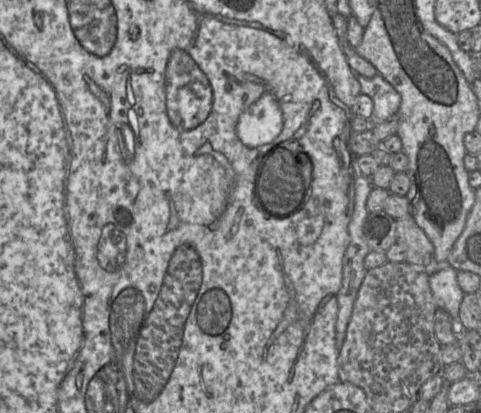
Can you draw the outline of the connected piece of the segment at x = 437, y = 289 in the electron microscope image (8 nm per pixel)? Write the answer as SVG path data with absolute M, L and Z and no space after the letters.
M445 264L443 269L429 275L429 285L436 307L447 311L456 322L465 295L457 282L457 272Z

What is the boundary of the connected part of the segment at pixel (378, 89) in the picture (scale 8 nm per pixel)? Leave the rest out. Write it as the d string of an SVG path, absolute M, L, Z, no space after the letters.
M354 73L361 85L361 93L373 100L373 122L384 122L398 113L401 105L401 96L396 89L379 73L373 78L367 78Z

